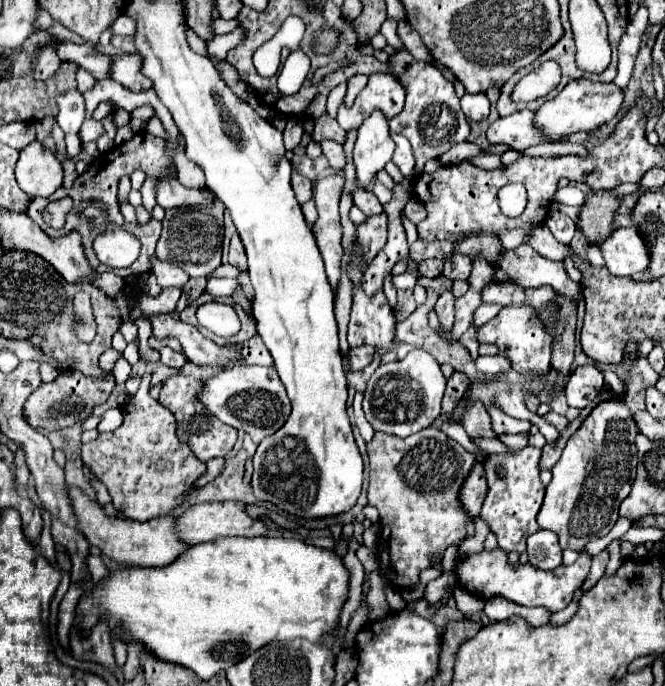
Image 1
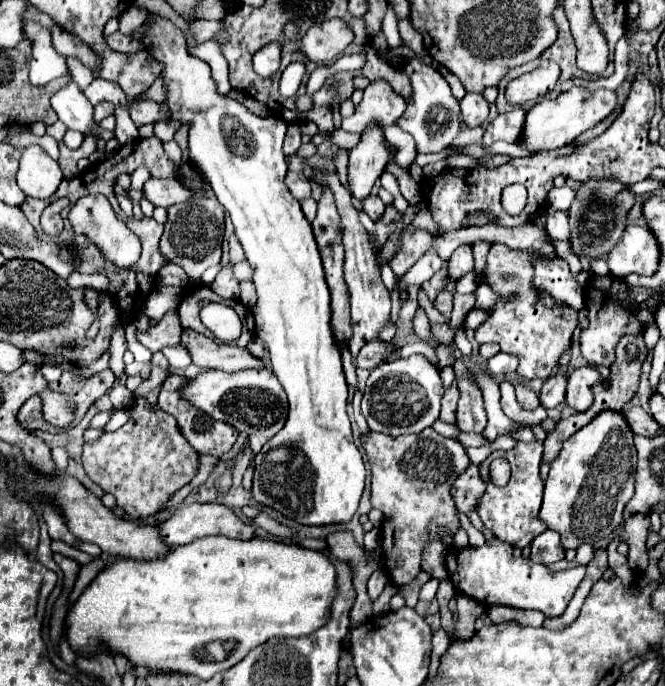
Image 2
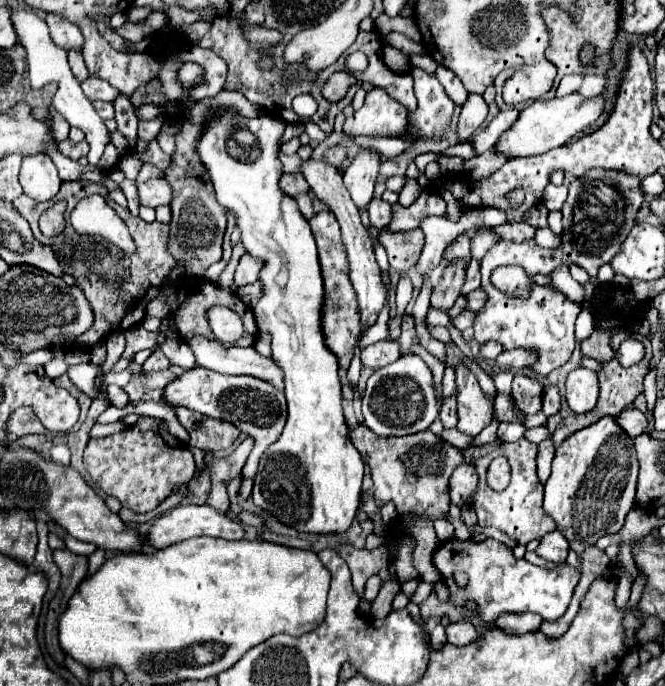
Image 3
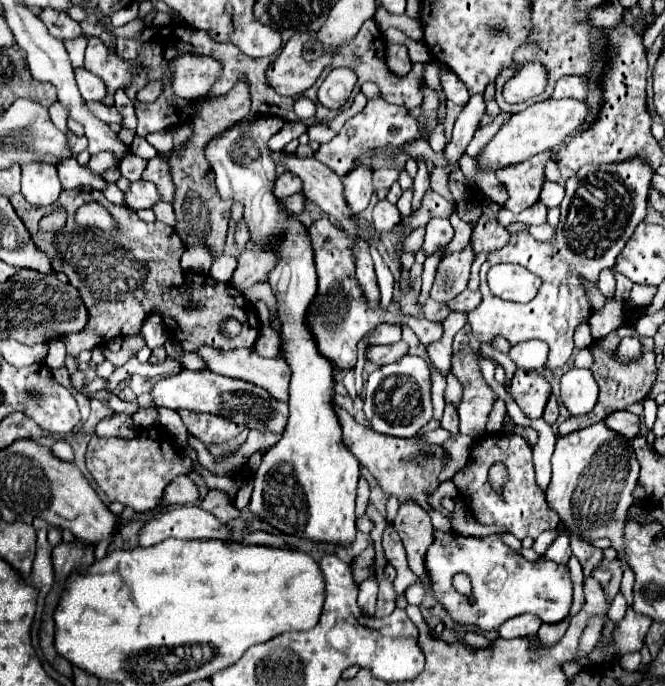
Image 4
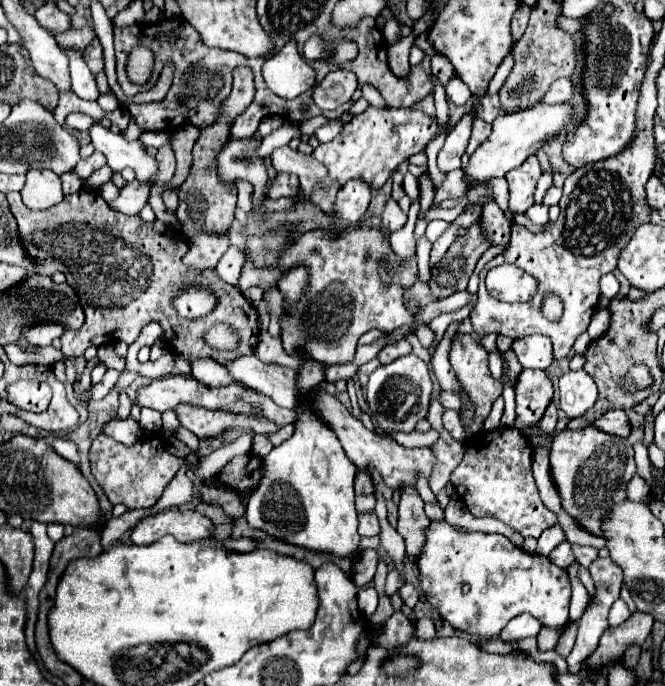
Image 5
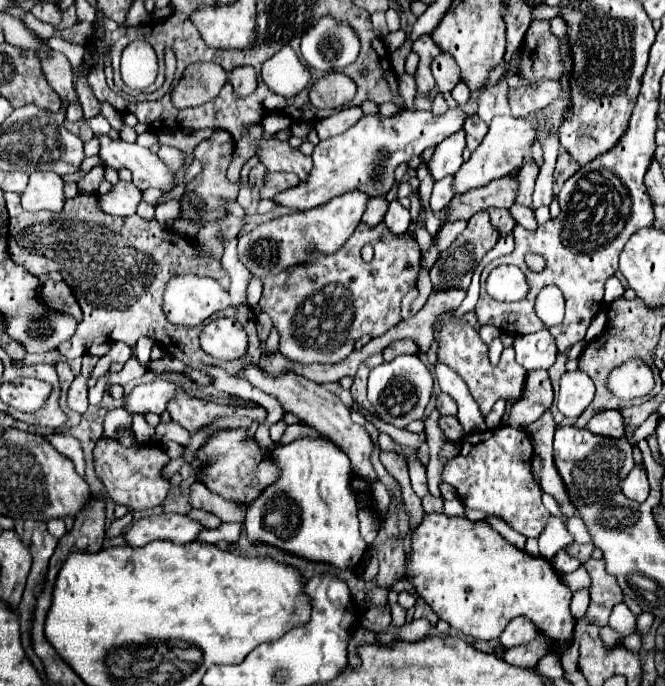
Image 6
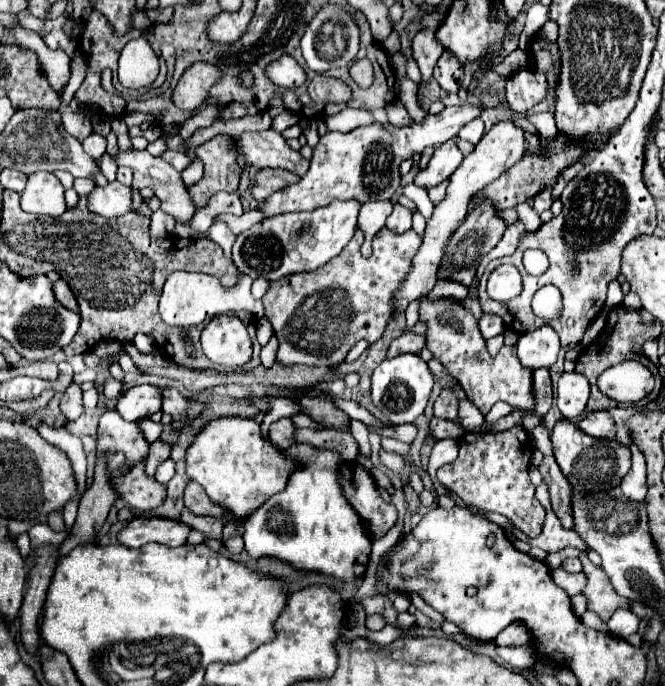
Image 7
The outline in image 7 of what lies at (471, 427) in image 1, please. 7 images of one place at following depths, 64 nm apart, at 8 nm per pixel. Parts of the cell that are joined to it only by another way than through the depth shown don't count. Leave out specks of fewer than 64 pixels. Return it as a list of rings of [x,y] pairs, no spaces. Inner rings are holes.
[[[424,298],[420,306],[420,320],[428,324],[428,350],[462,384],[468,398],[480,408],[482,414],[488,414],[496,400],[504,400],[516,408],[528,408],[528,404],[532,404],[532,370],[524,368],[516,360],[514,346],[502,346],[500,354],[490,358],[486,340],[478,330],[478,322],[464,310],[462,304],[454,300],[430,302]]]

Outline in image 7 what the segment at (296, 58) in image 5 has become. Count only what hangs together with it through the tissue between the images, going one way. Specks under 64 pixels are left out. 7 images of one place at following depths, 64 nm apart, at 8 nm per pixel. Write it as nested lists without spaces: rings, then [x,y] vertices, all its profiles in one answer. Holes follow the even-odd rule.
[[[282,54],[268,64],[266,76],[280,88],[298,88],[306,82],[306,72],[298,68],[298,62],[288,54]]]

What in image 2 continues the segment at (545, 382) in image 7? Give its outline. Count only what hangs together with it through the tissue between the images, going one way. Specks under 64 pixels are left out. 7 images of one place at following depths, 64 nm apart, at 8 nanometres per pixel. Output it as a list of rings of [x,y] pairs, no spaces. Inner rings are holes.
[[[516,390],[516,396],[518,396],[518,404],[524,408],[524,410],[534,410],[540,400],[538,396],[532,392],[532,390]]]

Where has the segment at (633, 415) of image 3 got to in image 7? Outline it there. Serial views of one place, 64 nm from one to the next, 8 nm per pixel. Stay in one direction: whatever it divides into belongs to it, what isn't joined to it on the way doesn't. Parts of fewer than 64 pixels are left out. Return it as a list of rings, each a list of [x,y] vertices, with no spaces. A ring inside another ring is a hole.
[[[592,412],[578,422],[580,430],[594,436],[594,438],[616,438],[616,424],[608,412]]]

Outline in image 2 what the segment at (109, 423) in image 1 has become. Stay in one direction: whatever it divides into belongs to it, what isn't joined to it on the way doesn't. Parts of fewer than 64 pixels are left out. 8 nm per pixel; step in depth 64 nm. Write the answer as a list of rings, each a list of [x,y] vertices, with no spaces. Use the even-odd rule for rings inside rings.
[[[114,410],[114,414],[110,416],[110,422],[104,426],[104,430],[118,430],[120,426],[124,426],[130,418],[130,412],[128,410]]]

